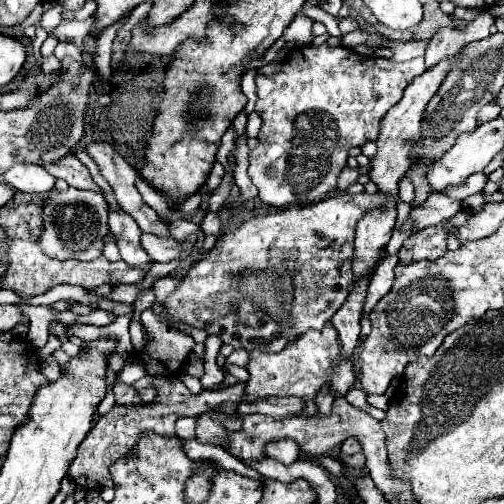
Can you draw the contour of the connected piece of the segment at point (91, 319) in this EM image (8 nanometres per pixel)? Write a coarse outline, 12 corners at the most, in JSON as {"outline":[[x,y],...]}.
{"outline":[[97,309],[77,316],[75,324],[101,327],[114,322],[116,315]]}

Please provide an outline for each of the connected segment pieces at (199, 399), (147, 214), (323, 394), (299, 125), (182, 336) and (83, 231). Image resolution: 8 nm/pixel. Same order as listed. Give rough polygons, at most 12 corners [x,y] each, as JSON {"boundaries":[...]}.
{"boundaries":[[[181,380],[145,406],[115,404],[71,462],[81,490],[113,486],[109,468],[143,430],[241,400],[245,384],[191,394]],[[105,142],[87,154],[141,232],[169,236],[135,188],[137,172]],[[327,388],[319,392],[317,410],[327,416],[331,412],[333,394]],[[293,48],[255,76],[265,204],[337,192],[424,57]],[[153,310],[137,352],[149,376],[177,376],[195,342]],[[93,190],[45,198],[39,248],[91,262],[109,234],[107,202]]]}

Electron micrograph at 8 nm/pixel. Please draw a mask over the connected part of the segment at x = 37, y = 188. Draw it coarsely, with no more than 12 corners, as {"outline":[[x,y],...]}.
{"outline":[[17,162],[5,182],[21,192],[47,194],[55,178],[43,166]]}

